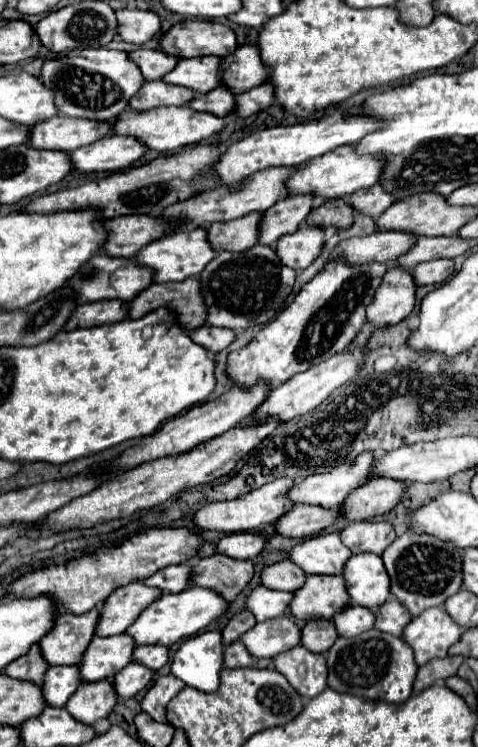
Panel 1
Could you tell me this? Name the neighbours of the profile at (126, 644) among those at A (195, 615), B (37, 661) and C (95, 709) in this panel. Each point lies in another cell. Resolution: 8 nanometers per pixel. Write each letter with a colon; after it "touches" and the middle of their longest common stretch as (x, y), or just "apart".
A: touches (132, 637)
B: apart
C: touches (98, 680)

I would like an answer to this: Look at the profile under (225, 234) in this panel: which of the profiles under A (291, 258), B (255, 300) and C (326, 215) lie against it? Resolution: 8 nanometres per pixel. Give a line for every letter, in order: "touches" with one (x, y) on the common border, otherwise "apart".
A: apart
B: touches (237, 251)
C: apart

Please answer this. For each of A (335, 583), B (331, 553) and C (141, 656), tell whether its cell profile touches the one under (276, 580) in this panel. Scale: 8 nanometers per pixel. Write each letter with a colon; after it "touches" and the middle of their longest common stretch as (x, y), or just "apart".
A: touches (303, 584)
B: touches (298, 565)
C: apart

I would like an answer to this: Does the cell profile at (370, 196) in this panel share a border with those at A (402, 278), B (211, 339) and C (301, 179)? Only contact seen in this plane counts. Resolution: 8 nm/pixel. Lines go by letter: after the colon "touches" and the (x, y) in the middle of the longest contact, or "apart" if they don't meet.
A: apart
B: apart
C: touches (360, 188)

